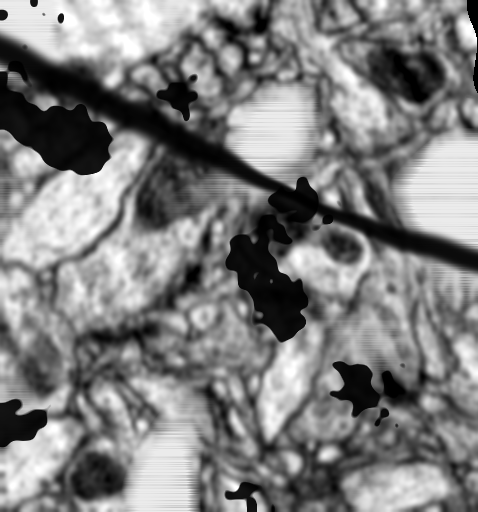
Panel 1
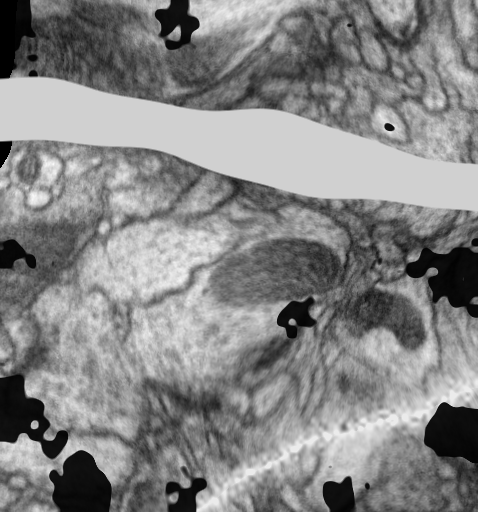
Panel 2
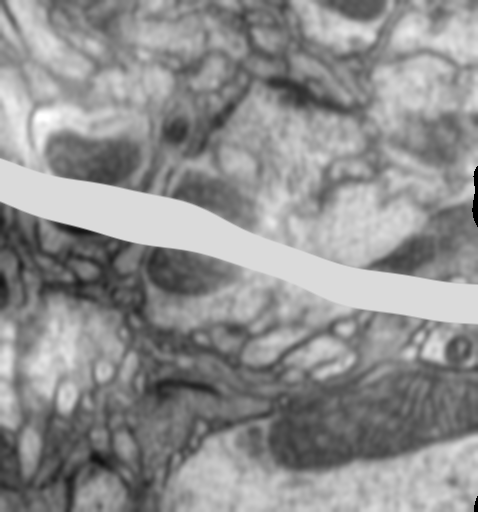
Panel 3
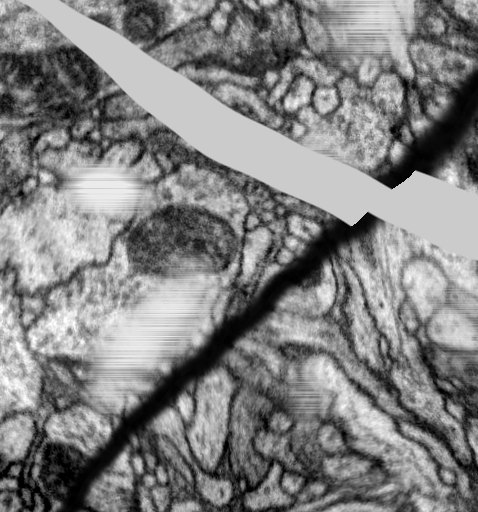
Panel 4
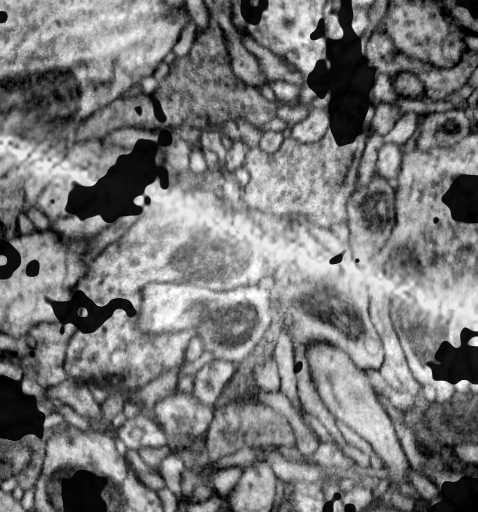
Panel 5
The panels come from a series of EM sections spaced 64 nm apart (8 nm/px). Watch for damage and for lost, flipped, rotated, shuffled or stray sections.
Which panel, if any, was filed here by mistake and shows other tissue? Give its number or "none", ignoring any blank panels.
none

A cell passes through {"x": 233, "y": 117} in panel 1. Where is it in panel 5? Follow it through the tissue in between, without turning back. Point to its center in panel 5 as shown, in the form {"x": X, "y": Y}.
{"x": 271, "y": 142}

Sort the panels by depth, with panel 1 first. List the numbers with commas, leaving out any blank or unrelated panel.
1, 2, 4, 3, 5

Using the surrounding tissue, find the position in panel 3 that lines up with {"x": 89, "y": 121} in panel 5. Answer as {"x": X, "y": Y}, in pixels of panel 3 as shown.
{"x": 259, "y": 413}

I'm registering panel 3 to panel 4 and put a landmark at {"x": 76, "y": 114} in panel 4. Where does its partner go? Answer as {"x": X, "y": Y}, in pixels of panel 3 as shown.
{"x": 306, "y": 400}

